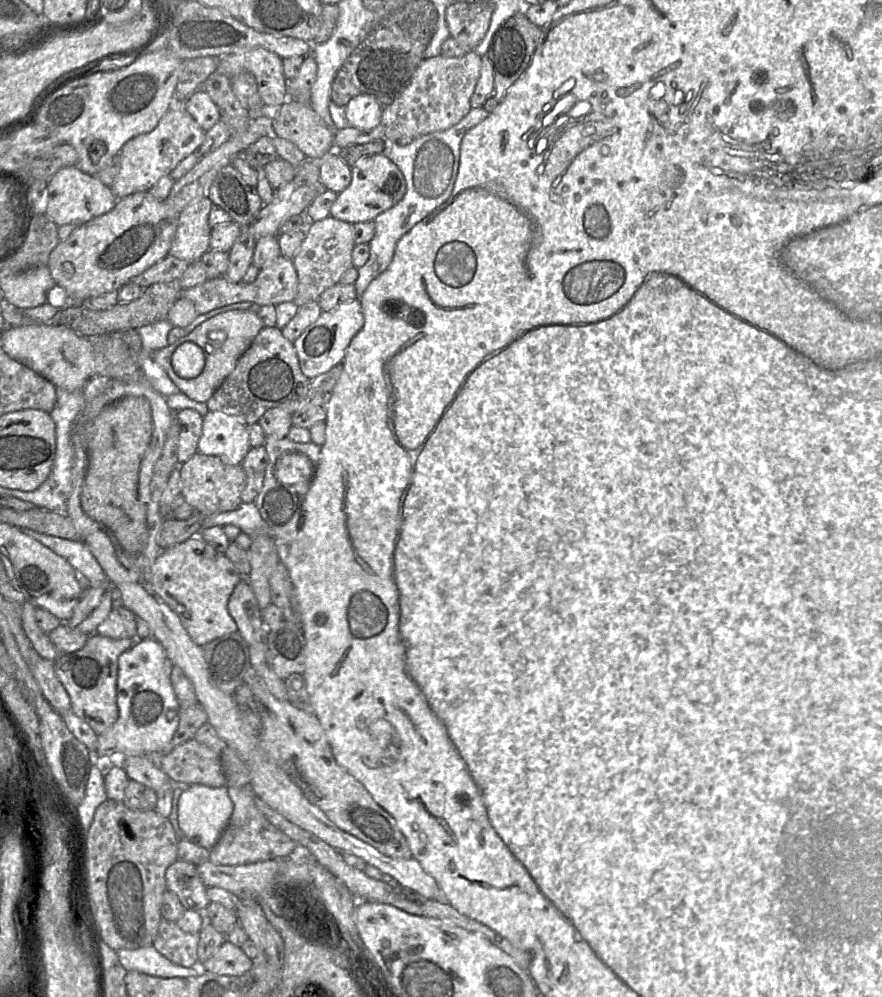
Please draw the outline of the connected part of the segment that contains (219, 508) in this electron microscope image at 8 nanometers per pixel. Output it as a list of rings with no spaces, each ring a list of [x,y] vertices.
[[[197,452],[180,465],[180,477],[182,495],[187,503],[204,517],[234,510],[242,503],[241,493],[245,487],[246,476],[241,465],[228,465],[217,457]]]

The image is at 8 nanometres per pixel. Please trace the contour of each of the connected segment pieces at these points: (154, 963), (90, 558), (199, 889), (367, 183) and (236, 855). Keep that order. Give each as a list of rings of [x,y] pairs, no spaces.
[[[153,945],[116,951],[120,963],[127,971],[136,970],[151,976],[186,979],[202,973],[199,961],[192,967],[177,965],[164,957]]]
[[[20,528],[28,536],[50,548],[65,558],[80,576],[84,576],[90,586],[108,583],[105,571],[82,540],[69,540],[37,532],[29,528]]]
[[[177,859],[167,868],[165,879],[167,889],[178,896],[186,910],[204,912],[211,902],[195,864]]]
[[[384,153],[367,155],[351,166],[351,182],[337,194],[330,208],[330,216],[354,224],[373,221],[379,214],[396,205],[405,195],[403,173]]]
[[[250,786],[228,787],[233,811],[227,827],[209,851],[209,861],[223,866],[241,865],[289,857],[298,844],[272,825],[258,810],[256,795]]]

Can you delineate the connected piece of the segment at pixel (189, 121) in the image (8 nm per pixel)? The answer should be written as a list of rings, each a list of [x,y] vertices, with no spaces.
[[[181,105],[173,106],[149,133],[138,135],[127,141],[119,152],[120,170],[111,186],[118,199],[136,192],[149,191],[159,179],[196,152],[205,139],[205,132]]]

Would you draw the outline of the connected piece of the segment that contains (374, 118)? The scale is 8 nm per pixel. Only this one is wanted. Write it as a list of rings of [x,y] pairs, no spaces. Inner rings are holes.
[[[360,94],[345,106],[346,119],[349,126],[358,129],[368,129],[380,123],[383,107],[370,94]]]

